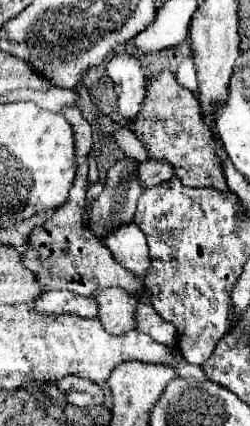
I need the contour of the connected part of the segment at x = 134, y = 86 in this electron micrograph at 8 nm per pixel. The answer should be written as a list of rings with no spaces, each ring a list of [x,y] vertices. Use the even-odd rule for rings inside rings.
[[[118,54],[108,62],[108,76],[116,84],[118,94],[118,124],[130,128],[138,116],[142,102],[146,98],[148,78],[140,68],[138,58],[130,54]]]

